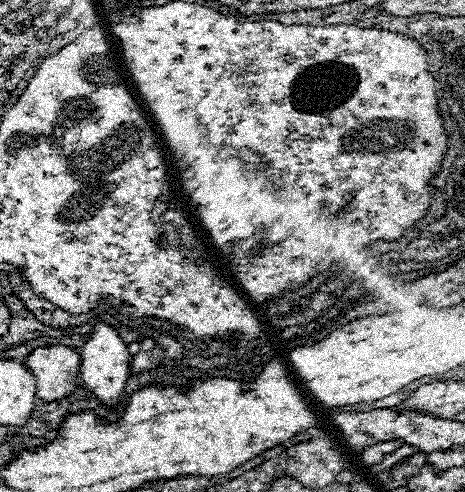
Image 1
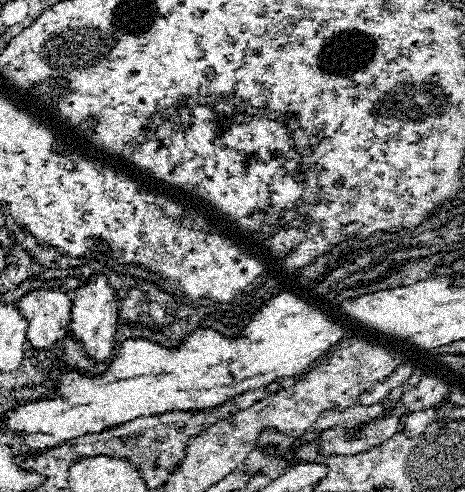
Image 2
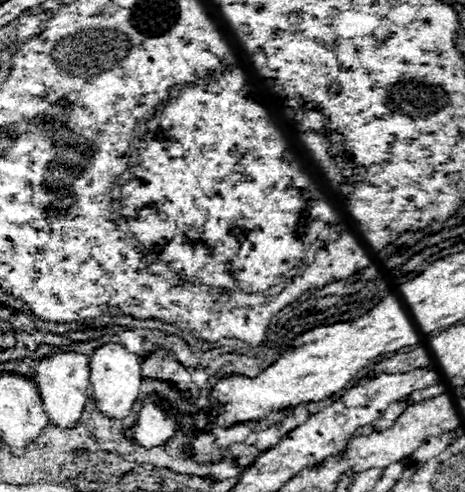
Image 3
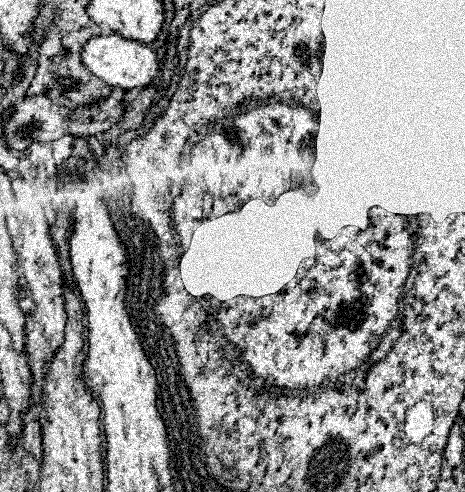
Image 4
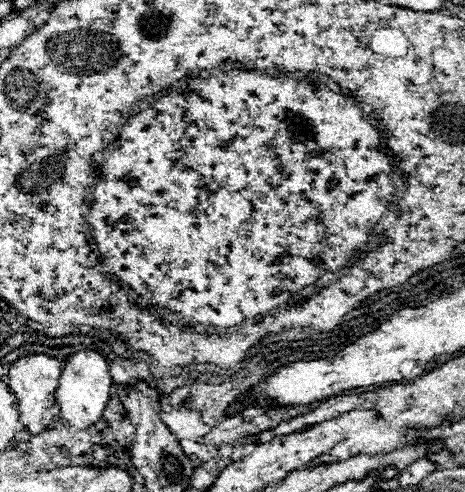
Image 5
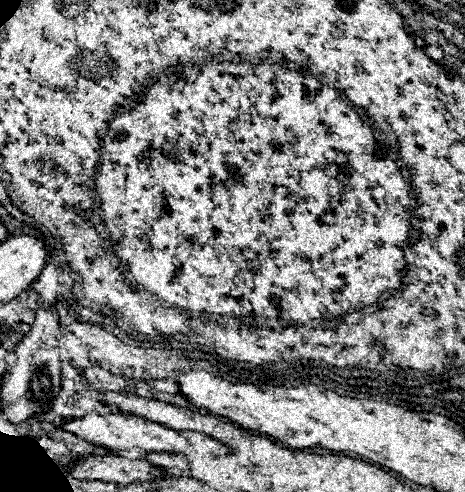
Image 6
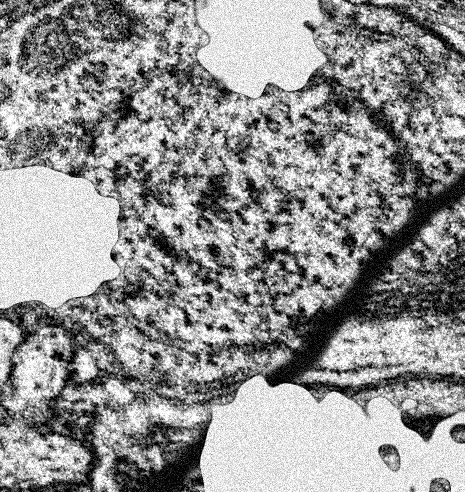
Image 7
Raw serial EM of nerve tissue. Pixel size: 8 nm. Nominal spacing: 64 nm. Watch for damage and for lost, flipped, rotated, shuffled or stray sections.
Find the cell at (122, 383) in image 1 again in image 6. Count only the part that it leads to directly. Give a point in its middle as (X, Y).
(5, 271)

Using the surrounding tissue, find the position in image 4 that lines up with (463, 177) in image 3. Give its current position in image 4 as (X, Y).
(239, 477)

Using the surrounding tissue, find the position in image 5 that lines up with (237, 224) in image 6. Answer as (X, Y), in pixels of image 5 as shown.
(241, 227)

